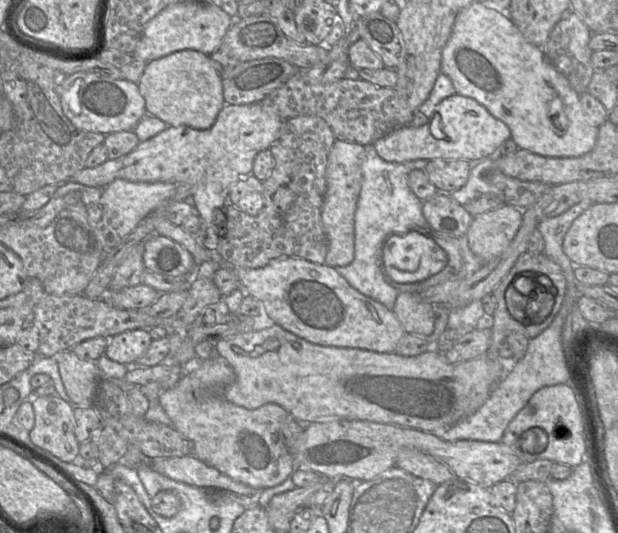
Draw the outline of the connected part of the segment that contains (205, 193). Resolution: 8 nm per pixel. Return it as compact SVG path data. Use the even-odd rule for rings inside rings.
M260 103L245 105L225 104L214 125L206 130L189 126L170 126L154 137L140 142L127 155L106 160L95 168L84 168L73 176L55 184L44 186L26 196L22 210L42 208L56 190L67 183L80 183L89 187L105 186L116 179L131 182L188 183L194 187L192 204L201 220L201 228L194 236L202 245L204 231L212 225L214 212L225 205L232 186L252 173L258 153L269 149L279 138L284 120L266 110Z

